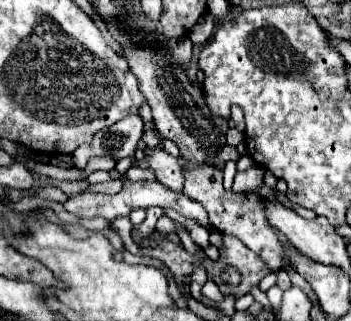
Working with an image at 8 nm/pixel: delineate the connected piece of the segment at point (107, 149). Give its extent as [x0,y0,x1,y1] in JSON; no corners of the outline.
[73,114,143,170]

